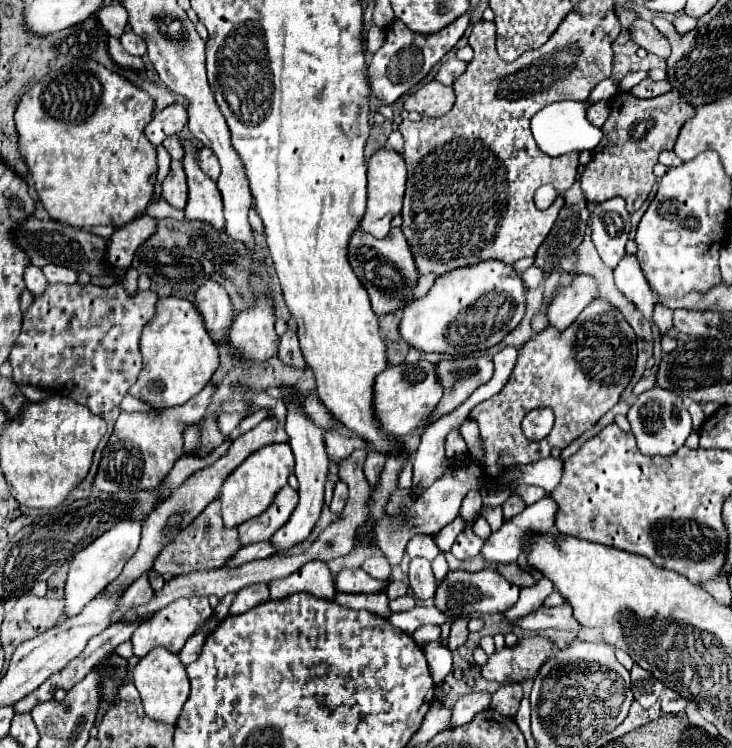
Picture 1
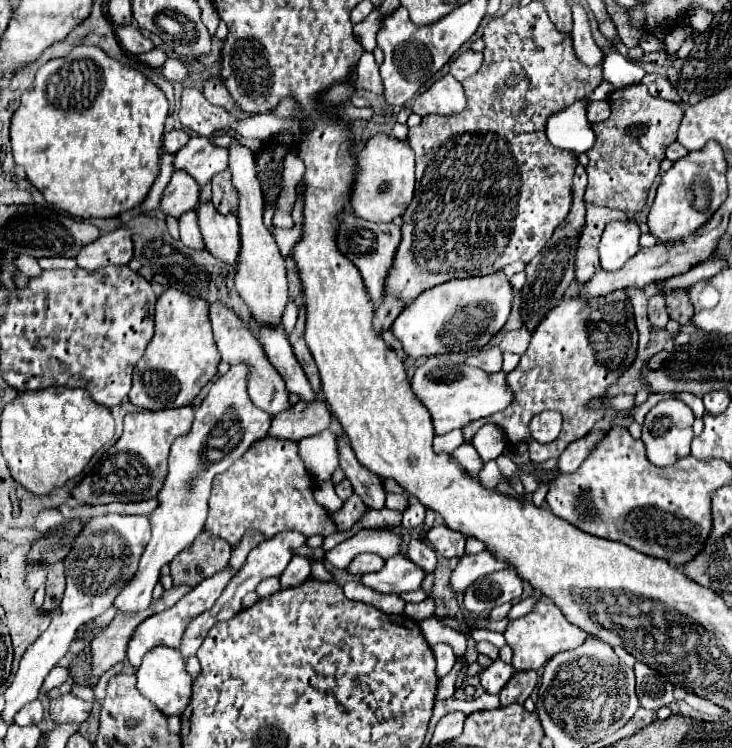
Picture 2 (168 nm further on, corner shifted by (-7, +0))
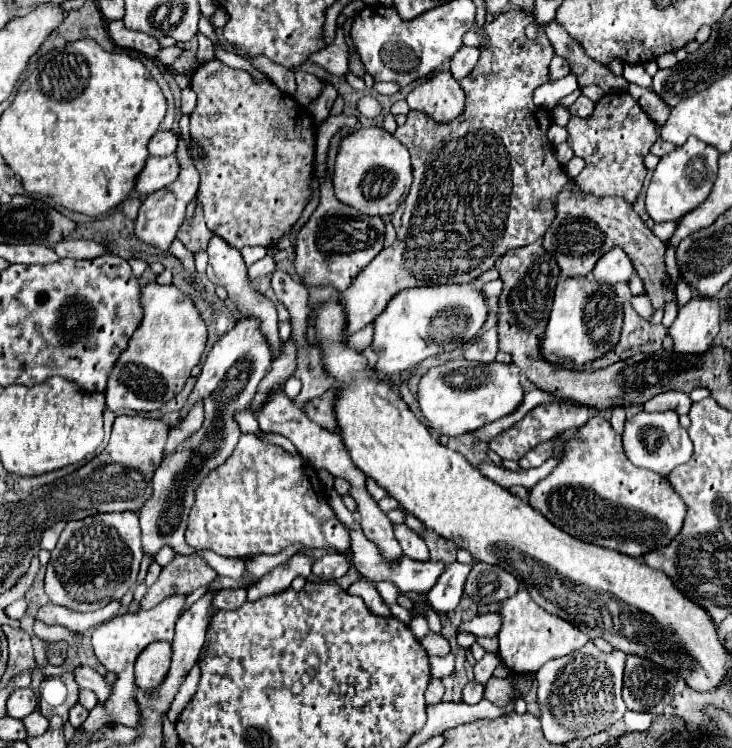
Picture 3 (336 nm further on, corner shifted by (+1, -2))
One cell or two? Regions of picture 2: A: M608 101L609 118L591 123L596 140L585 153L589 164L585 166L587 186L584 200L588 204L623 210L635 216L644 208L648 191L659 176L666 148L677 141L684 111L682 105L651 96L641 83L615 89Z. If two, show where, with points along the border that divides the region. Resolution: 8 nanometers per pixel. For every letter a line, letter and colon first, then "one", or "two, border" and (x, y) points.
A: one

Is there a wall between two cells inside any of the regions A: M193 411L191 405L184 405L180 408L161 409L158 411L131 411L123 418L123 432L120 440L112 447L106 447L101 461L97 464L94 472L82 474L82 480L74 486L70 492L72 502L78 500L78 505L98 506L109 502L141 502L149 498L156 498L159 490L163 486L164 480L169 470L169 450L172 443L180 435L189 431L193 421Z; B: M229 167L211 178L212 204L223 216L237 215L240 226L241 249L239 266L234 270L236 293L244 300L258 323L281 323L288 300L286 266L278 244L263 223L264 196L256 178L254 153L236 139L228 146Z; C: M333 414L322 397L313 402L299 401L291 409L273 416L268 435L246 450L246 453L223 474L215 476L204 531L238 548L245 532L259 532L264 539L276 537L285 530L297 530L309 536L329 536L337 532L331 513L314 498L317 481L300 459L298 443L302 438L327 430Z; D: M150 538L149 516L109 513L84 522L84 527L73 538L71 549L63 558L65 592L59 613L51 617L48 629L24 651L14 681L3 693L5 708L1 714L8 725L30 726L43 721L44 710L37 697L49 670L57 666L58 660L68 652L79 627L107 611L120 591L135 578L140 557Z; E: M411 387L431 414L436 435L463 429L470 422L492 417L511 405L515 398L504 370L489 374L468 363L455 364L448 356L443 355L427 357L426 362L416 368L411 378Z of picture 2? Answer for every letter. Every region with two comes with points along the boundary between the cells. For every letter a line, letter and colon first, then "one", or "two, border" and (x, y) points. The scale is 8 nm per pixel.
A: one
B: two, border (229, 167), (232, 184), (238, 195), (237, 214)
C: two, border (266, 435), (286, 437), (296, 442)
D: two, border (37, 699), (26, 703), (13, 716), (14, 722)
E: one

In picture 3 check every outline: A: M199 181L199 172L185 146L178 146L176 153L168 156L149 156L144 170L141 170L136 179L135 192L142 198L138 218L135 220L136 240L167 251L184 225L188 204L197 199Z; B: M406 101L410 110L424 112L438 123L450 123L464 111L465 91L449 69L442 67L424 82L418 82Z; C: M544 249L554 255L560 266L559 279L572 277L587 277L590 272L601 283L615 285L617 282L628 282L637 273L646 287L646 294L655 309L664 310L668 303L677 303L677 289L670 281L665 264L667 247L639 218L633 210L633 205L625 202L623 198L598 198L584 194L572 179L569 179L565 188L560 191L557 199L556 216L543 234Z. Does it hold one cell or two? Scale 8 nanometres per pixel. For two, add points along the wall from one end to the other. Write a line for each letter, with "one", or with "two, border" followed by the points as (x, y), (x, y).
A: two, border (176, 153), (176, 157), (180, 162), (176, 178), (171, 183), (148, 193), (142, 198)
B: one
C: two, border (591, 272), (595, 262), (614, 245), (619, 245), (623, 249), (631, 260), (635, 272)

